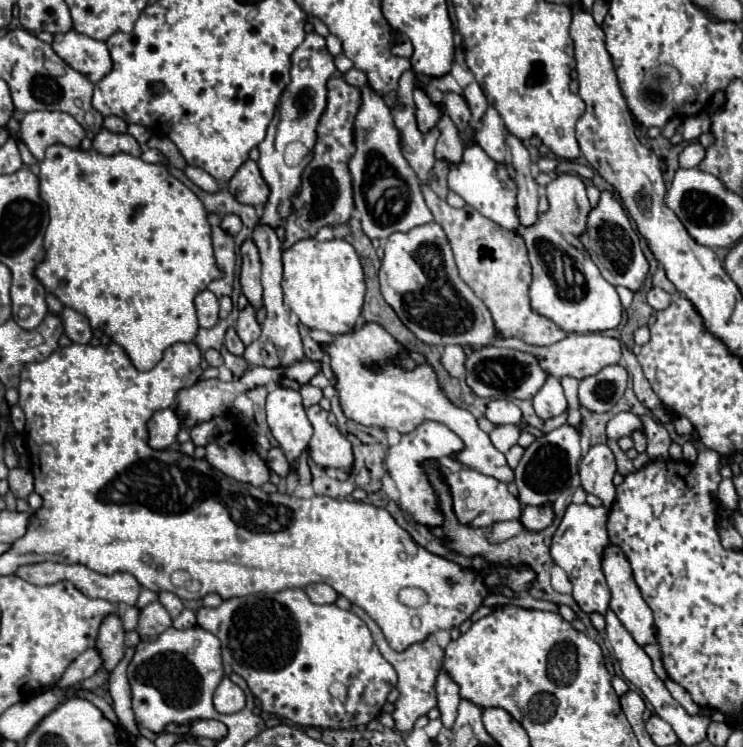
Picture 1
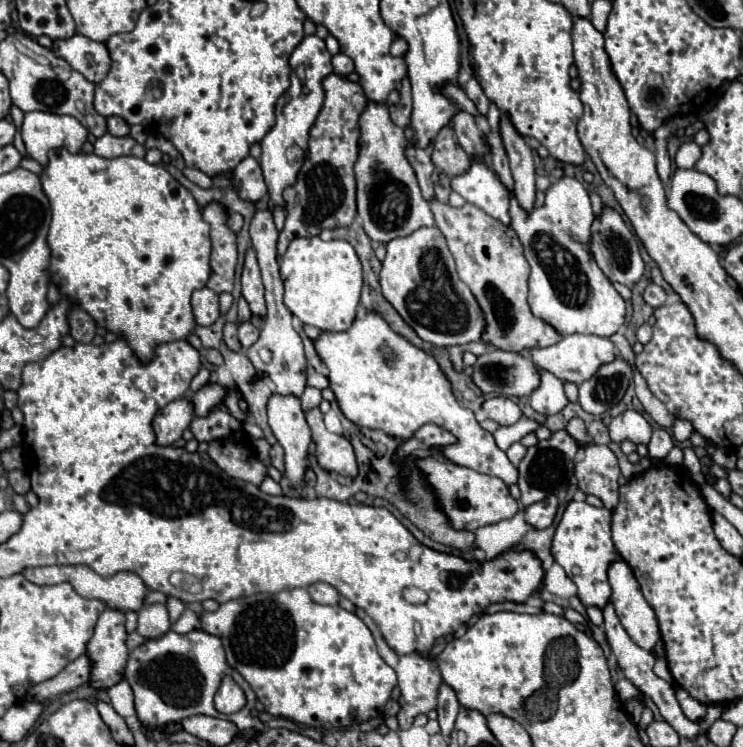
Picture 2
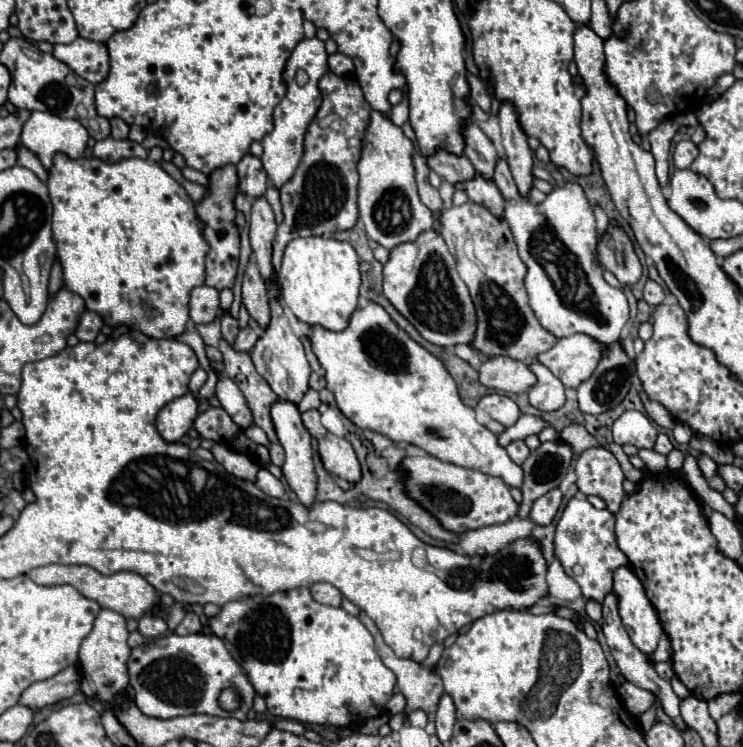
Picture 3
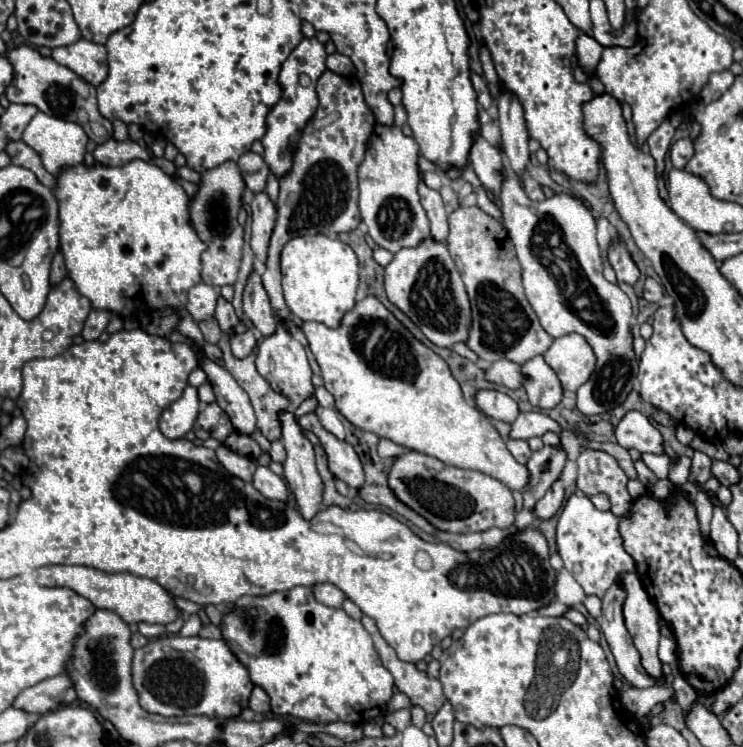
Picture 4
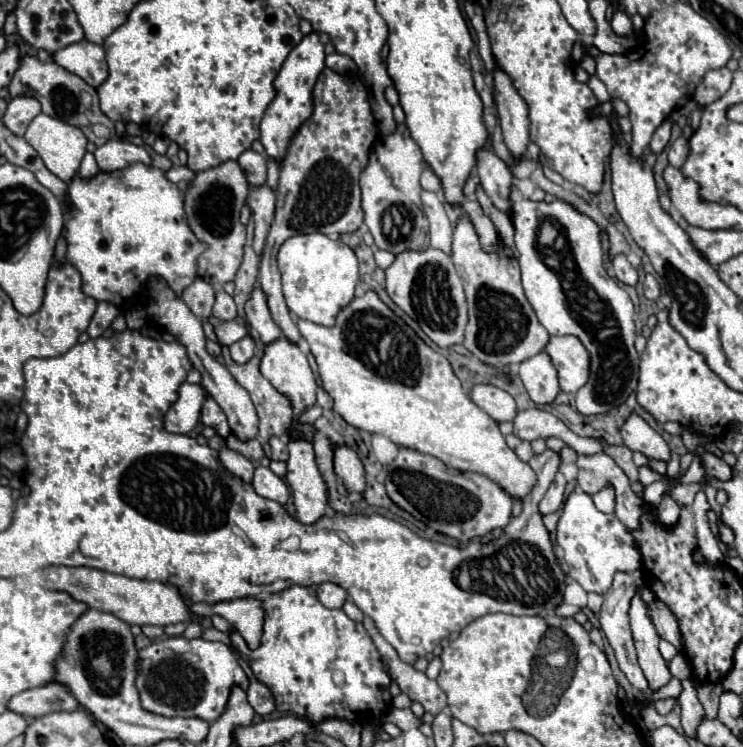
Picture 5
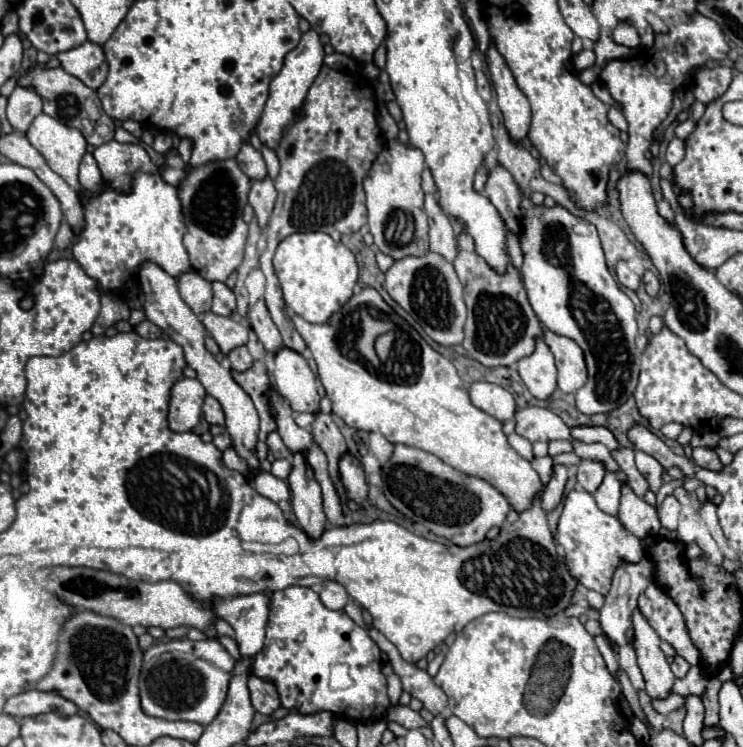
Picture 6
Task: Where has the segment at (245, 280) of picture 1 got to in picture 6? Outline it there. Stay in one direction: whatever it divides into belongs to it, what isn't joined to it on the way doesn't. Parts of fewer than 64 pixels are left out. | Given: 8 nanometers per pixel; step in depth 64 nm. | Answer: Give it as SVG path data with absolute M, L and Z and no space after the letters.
M258 300L258 304L254 308L250 308L248 320L250 320L250 326L256 332L260 344L264 346L264 350L268 354L276 354L282 348L282 336L268 314L264 300Z

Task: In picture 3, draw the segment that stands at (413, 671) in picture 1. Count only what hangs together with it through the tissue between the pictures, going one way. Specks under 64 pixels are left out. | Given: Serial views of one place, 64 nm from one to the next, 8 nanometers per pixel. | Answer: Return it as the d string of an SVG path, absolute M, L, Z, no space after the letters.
M360 612L358 618L362 620L362 624L374 636L376 650L378 650L382 662L396 674L396 680L398 680L396 686L406 696L406 702L408 702L406 704L406 712L414 712L418 708L424 710L424 712L436 712L438 702L440 702L440 698L444 694L440 676L432 674L426 668L422 668L414 660L406 660L406 658L394 656L394 652L388 648L388 644L384 642L382 634L378 632L374 620L370 616L366 616L364 612Z

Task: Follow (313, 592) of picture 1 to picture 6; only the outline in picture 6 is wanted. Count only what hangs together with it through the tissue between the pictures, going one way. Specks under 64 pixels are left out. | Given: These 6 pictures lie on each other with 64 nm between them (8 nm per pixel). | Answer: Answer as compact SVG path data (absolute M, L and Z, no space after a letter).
M324 582L322 588L320 588L320 600L330 610L342 610L348 604L350 596L348 596L348 592L346 592L346 588L342 584Z

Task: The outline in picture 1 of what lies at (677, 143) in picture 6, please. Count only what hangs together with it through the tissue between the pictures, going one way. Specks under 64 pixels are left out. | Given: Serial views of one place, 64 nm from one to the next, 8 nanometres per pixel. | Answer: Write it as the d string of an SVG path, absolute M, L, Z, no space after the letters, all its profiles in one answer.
M692 142L692 144L688 144L684 150L682 150L682 154L678 156L678 164L682 166L682 168L696 168L700 162L702 162L702 158L704 158L704 148L698 144L698 142Z

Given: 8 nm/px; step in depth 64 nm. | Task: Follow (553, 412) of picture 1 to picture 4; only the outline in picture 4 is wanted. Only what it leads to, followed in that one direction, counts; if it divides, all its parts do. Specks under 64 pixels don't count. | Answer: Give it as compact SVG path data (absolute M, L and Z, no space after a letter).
M534 356L532 360L520 366L524 380L524 388L528 392L530 402L536 408L554 408L562 400L562 384L556 372L546 364L544 356Z

